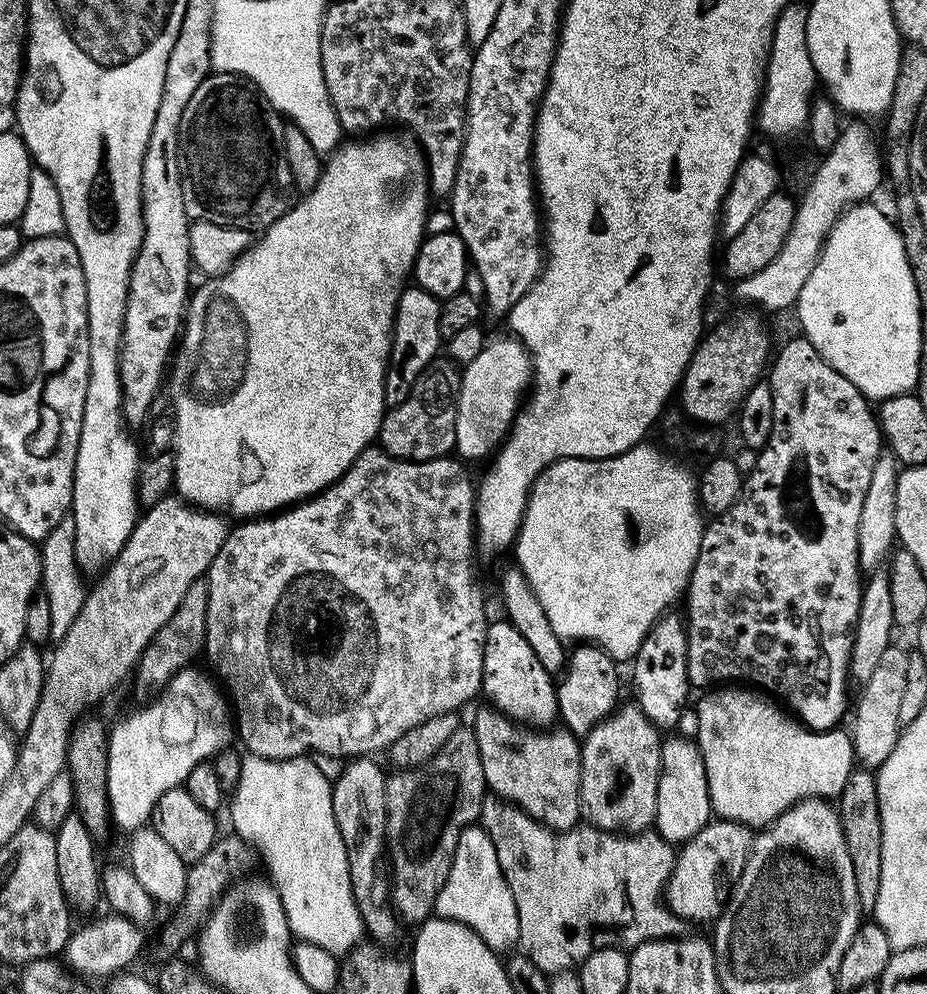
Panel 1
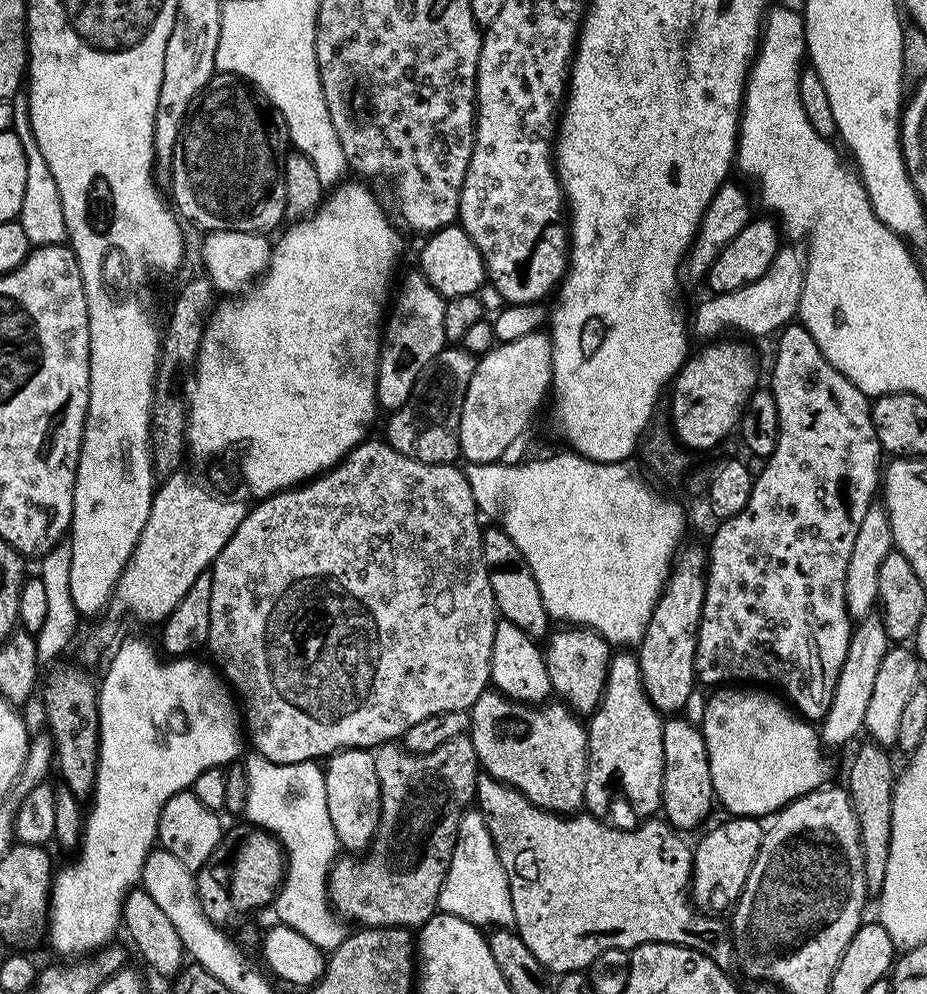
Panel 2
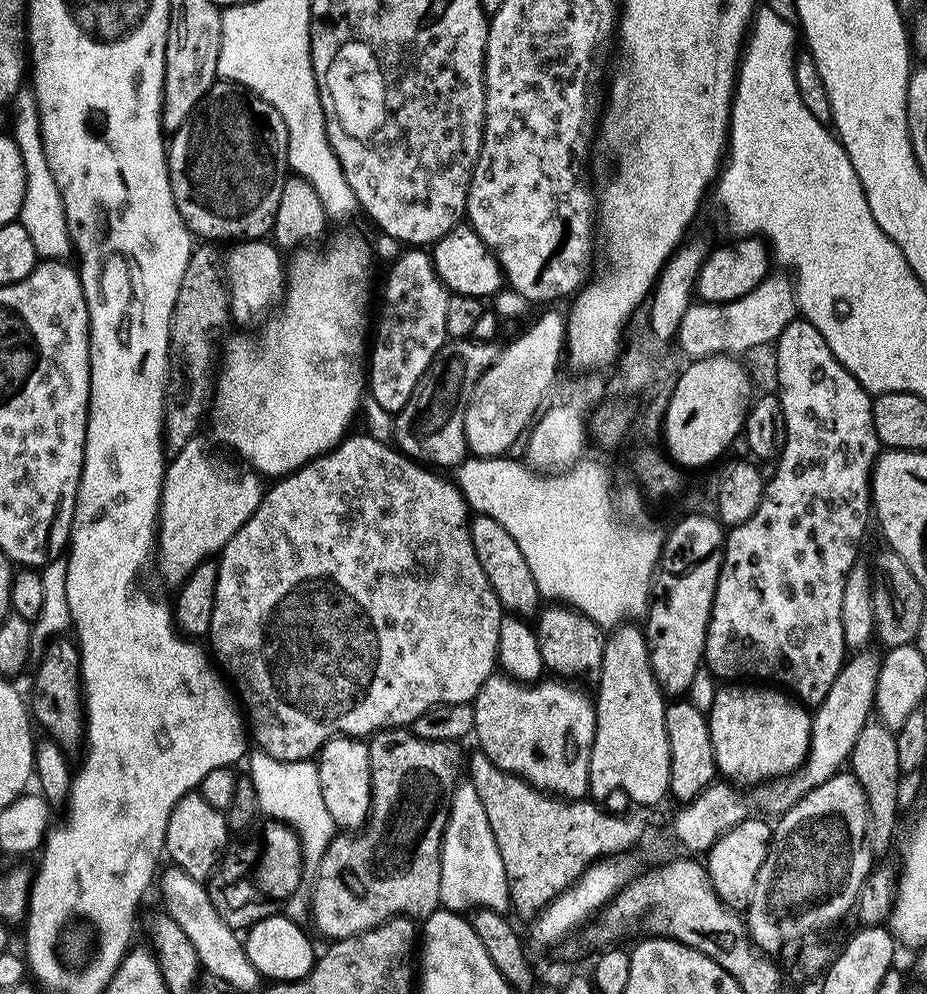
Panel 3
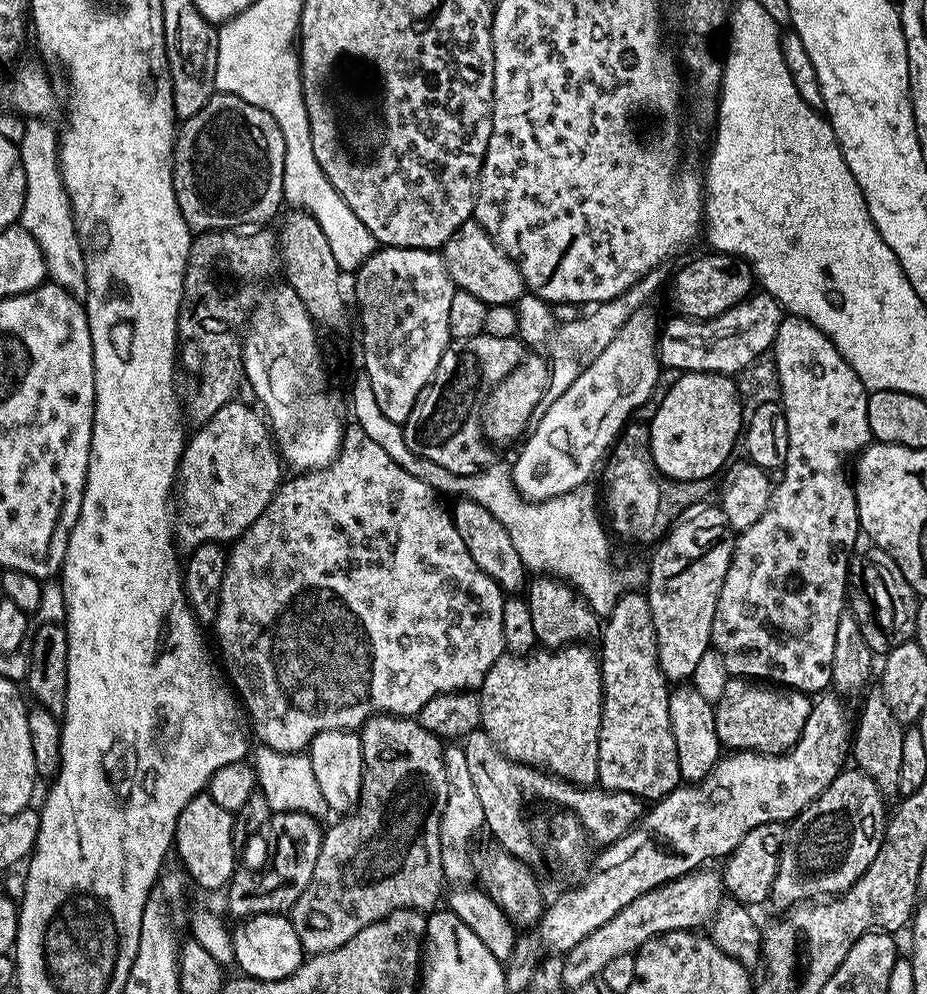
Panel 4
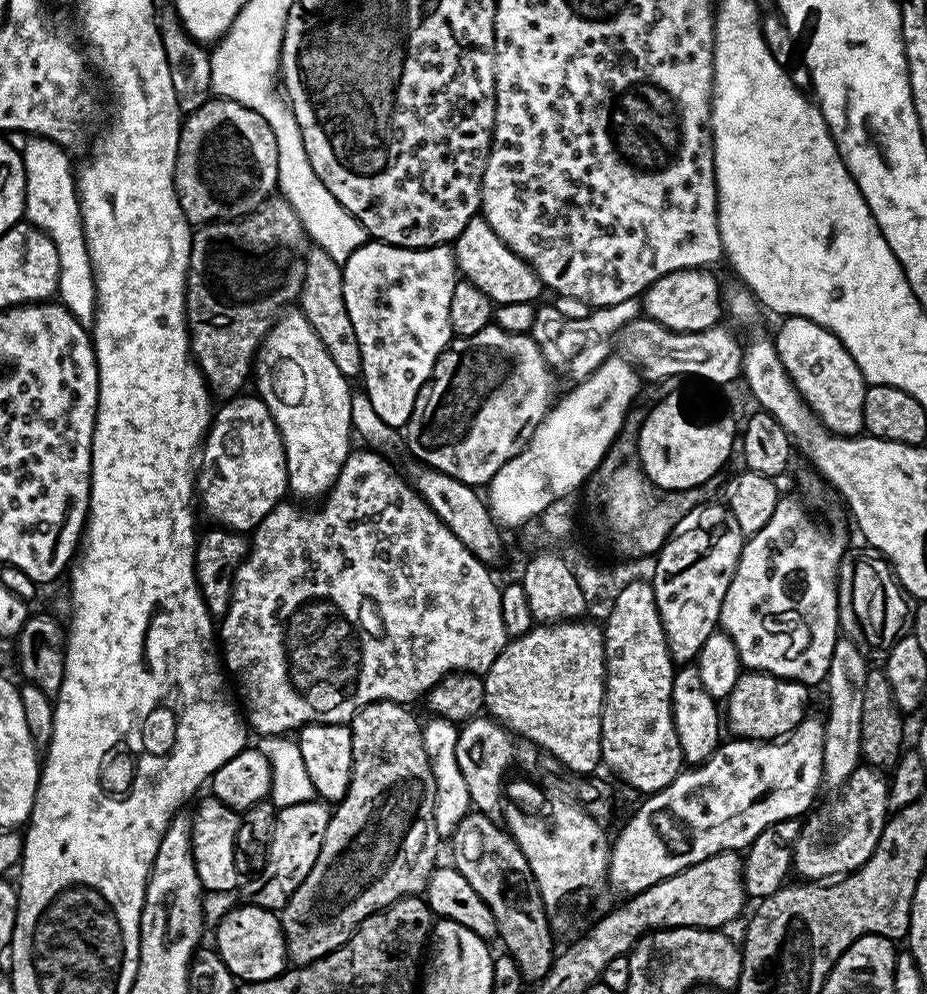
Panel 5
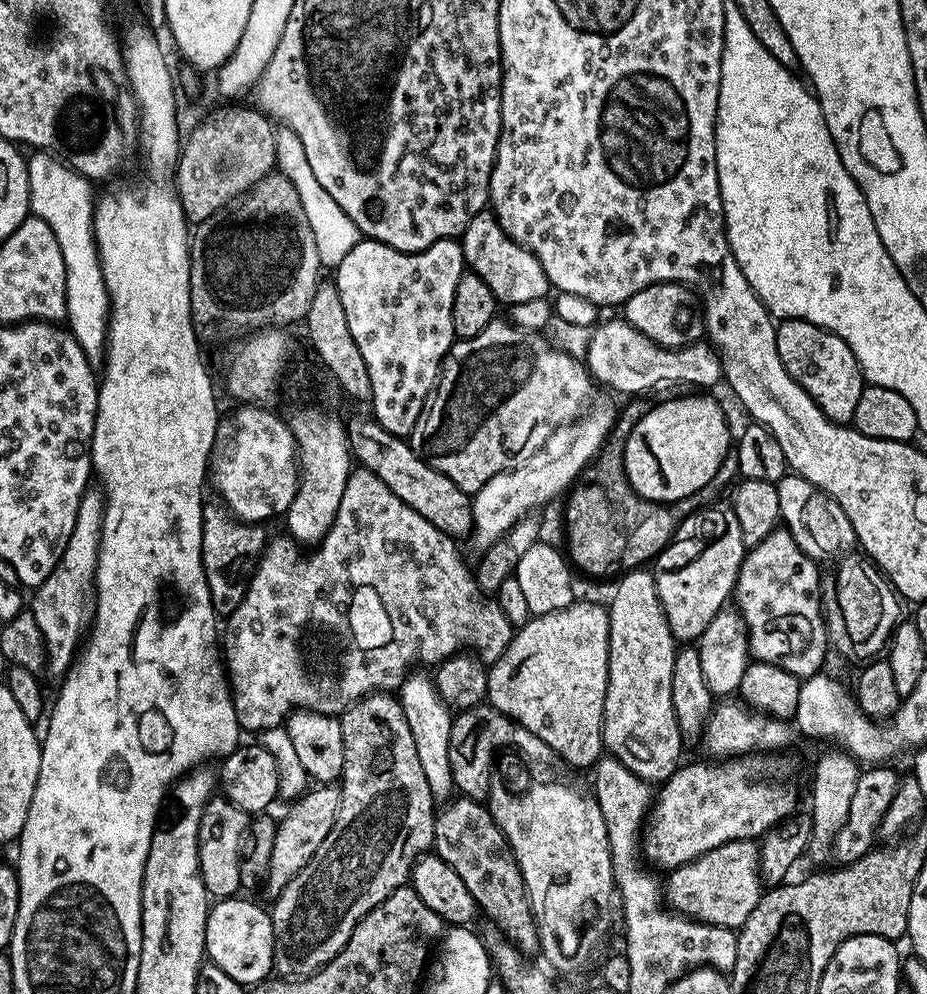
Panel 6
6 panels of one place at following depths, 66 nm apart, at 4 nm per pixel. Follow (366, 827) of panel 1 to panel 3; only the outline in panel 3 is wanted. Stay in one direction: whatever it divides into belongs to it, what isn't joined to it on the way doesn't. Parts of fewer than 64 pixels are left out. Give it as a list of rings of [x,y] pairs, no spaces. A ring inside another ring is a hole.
[[[335,736],[333,740],[326,741],[320,747],[318,759],[315,761],[318,770],[318,782],[322,782],[322,798],[326,801],[326,810],[330,810],[330,818],[335,822],[337,829],[340,830],[360,830],[368,823],[368,815],[372,813],[372,783],[370,782],[370,750],[363,739],[354,736]]]

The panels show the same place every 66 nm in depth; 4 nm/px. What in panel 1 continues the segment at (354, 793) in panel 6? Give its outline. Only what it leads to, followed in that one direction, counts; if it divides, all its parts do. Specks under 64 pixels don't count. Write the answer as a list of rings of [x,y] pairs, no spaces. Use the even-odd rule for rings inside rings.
[[[468,726],[454,730],[450,742],[424,767],[396,770],[387,777],[386,856],[390,861],[390,903],[405,925],[419,926],[433,915],[432,908],[437,907],[436,899],[454,862],[458,838],[479,821],[485,795],[478,738]]]

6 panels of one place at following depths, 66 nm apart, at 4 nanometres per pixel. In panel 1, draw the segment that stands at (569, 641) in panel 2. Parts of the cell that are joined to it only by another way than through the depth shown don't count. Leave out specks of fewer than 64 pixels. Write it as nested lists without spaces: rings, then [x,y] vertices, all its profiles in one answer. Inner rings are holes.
[[[580,642],[573,648],[567,653],[564,671],[556,684],[556,710],[559,723],[577,738],[583,738],[621,703],[620,672],[617,661],[598,645]]]

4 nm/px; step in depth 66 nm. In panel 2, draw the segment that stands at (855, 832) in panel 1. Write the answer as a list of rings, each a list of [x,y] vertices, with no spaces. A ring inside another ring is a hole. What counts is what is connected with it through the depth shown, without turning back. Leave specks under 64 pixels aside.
[[[867,742],[852,756],[846,787],[860,827],[860,845],[864,855],[864,877],[869,897],[879,897],[886,882],[886,862],[890,858],[890,826],[892,825],[892,791],[896,785],[897,769],[892,769],[889,749]]]

